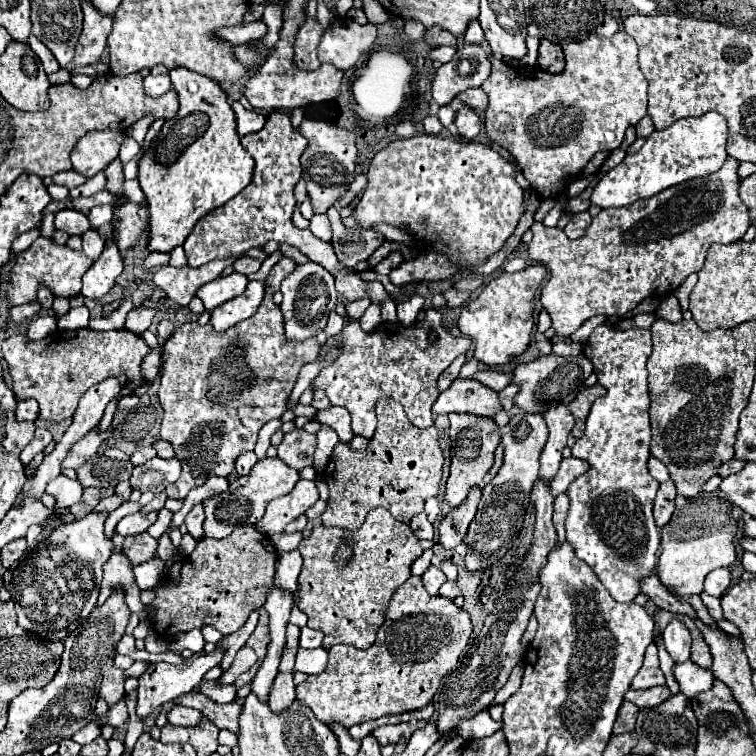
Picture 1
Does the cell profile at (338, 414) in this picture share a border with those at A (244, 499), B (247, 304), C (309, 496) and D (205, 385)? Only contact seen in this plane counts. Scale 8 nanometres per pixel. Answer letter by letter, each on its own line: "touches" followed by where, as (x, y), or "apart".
A: apart
B: apart
C: apart
D: apart

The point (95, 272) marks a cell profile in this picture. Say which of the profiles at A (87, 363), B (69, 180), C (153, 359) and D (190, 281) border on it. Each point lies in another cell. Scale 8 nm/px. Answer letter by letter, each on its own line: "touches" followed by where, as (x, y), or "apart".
A: apart
B: apart
C: apart
D: apart

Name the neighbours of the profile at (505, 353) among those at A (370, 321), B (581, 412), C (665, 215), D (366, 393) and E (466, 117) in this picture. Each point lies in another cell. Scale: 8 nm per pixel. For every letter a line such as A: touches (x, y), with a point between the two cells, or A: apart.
A: apart
B: apart
C: touches (544, 268)
D: touches (470, 340)
E: apart

